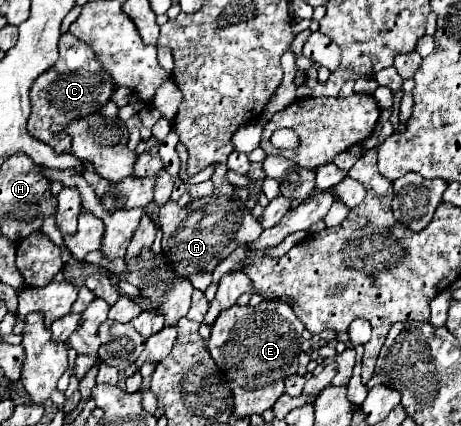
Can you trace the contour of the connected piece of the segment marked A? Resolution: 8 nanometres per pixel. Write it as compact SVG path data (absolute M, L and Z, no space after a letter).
M225 163L217 165L217 169L211 177L211 181L215 185L213 195L193 199L193 203L189 207L179 207L177 203L169 203L169 201L159 207L159 225L163 231L163 257L165 257L165 261L169 261L169 267L173 269L173 273L177 273L177 277L189 277L193 273L213 273L213 269L219 265L219 261L223 261L239 245L247 245L247 241L257 239L263 231L263 227L255 221L255 217L245 207L245 203L233 193L233 185L225 179L225 171L227 171Z

